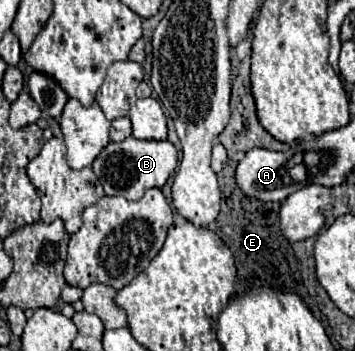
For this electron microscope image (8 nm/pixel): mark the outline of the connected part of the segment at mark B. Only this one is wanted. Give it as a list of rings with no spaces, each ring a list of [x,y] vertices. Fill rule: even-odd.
[[[130,136],[118,144],[110,142],[96,158],[92,168],[108,196],[124,196],[126,200],[140,200],[148,188],[162,188],[166,184],[170,174],[176,170],[176,160],[178,152],[172,146],[172,142],[136,140]]]

